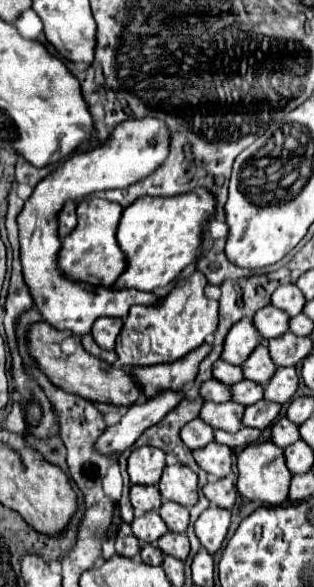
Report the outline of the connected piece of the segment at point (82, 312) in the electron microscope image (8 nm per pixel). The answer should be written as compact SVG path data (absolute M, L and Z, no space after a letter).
M153 116L141 120L131 118L119 124L111 138L99 148L83 154L71 156L63 166L59 166L51 176L43 178L17 218L19 222L19 242L21 242L21 264L25 284L33 296L39 314L55 330L69 330L75 336L83 336L91 330L93 322L101 316L113 316L125 320L133 304L155 304L157 298L151 292L141 292L133 288L111 290L105 286L89 286L83 282L67 280L57 266L57 254L61 248L57 232L57 214L67 200L81 200L93 192L109 188L127 188L147 174L151 174L169 154L169 130Z

